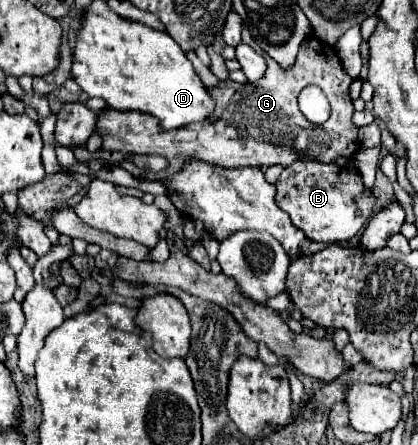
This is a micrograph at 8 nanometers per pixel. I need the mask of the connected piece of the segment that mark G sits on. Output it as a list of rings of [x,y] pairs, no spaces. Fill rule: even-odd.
[[[307,38],[303,40],[303,46],[299,46],[297,60],[293,66],[289,66],[289,70],[283,70],[275,60],[267,60],[267,74],[259,82],[237,84],[225,80],[217,88],[211,88],[209,92],[217,102],[211,122],[163,132],[159,128],[159,120],[155,120],[151,114],[119,112],[113,108],[101,110],[97,114],[97,132],[103,138],[101,150],[113,150],[121,154],[159,154],[169,160],[169,168],[165,170],[167,176],[173,176],[189,160],[199,160],[221,168],[267,168],[273,164],[289,166],[297,160],[335,162],[337,156],[351,158],[359,150],[357,128],[351,122],[351,82],[353,78],[343,70],[335,48],[319,42],[319,38]],[[307,84],[317,84],[329,98],[331,118],[323,126],[307,122],[297,106],[297,94]]]

